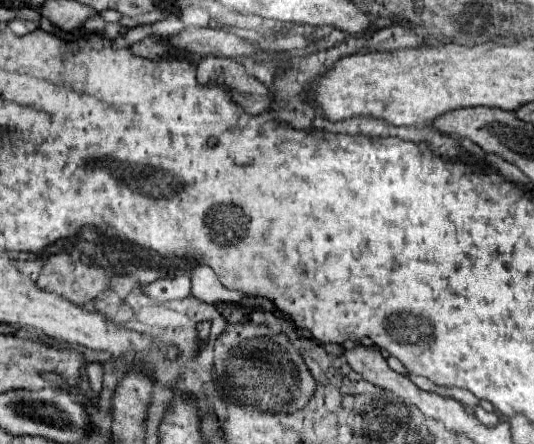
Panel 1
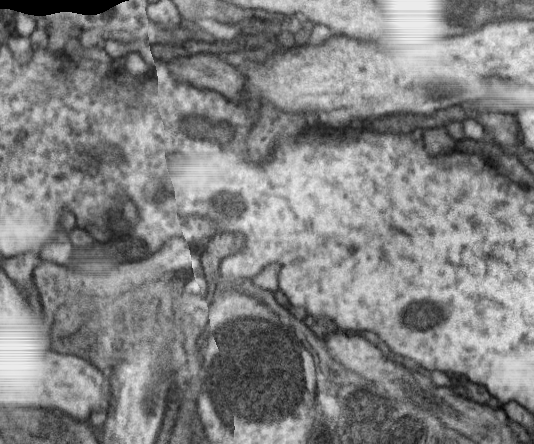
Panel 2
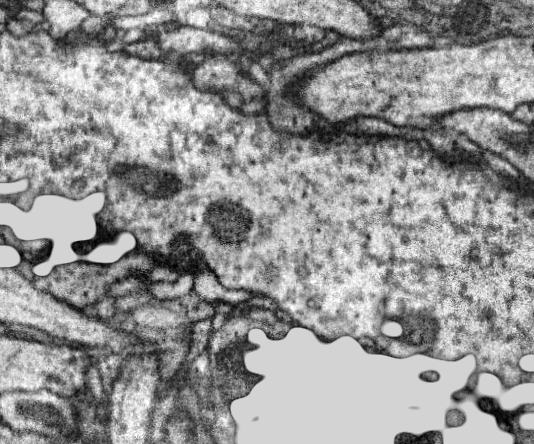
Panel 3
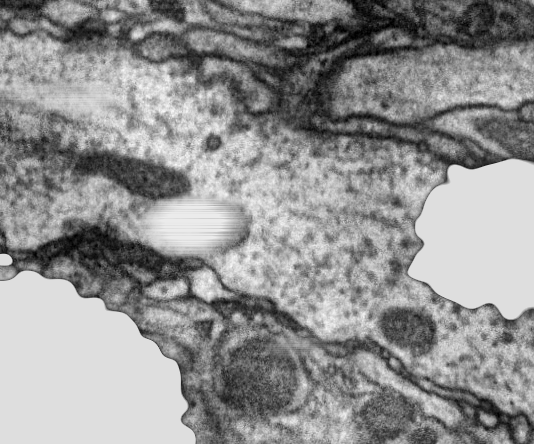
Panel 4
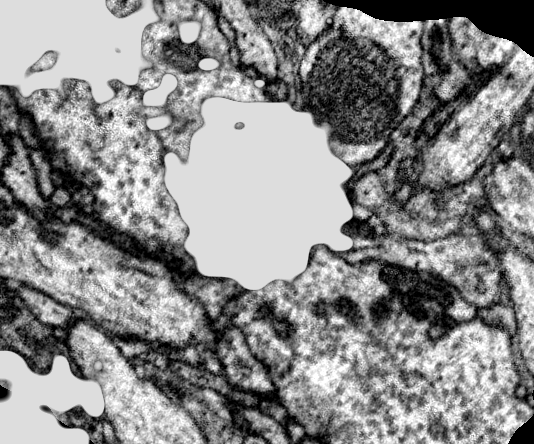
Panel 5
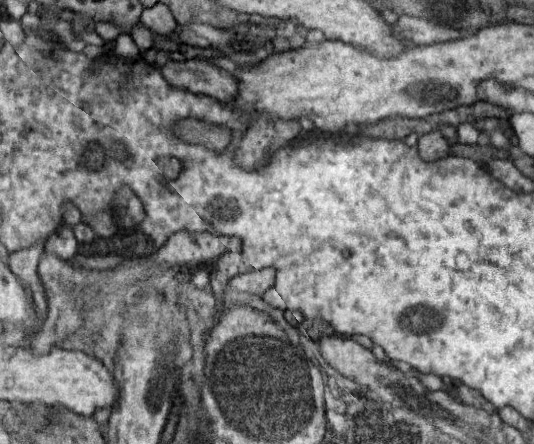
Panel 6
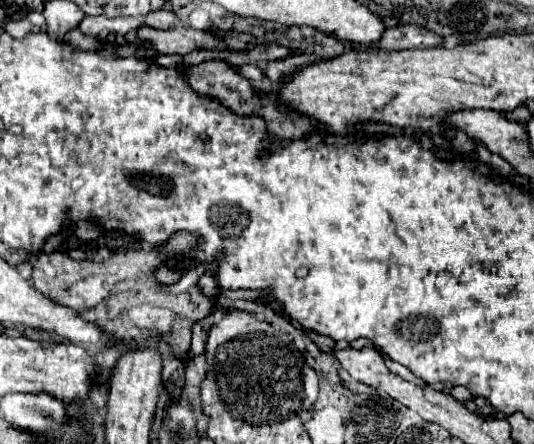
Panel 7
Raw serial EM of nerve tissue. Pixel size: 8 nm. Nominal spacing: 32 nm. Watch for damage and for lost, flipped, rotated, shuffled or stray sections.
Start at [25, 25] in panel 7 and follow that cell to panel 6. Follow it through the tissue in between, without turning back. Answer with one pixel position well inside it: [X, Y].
[14, 35]

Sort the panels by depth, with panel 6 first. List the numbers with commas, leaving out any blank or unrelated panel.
6, 2, 5, 7, 3, 1, 4

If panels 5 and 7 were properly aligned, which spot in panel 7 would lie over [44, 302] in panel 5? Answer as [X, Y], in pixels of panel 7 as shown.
[421, 42]

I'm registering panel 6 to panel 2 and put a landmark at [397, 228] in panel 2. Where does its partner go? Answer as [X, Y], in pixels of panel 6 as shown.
[392, 232]

